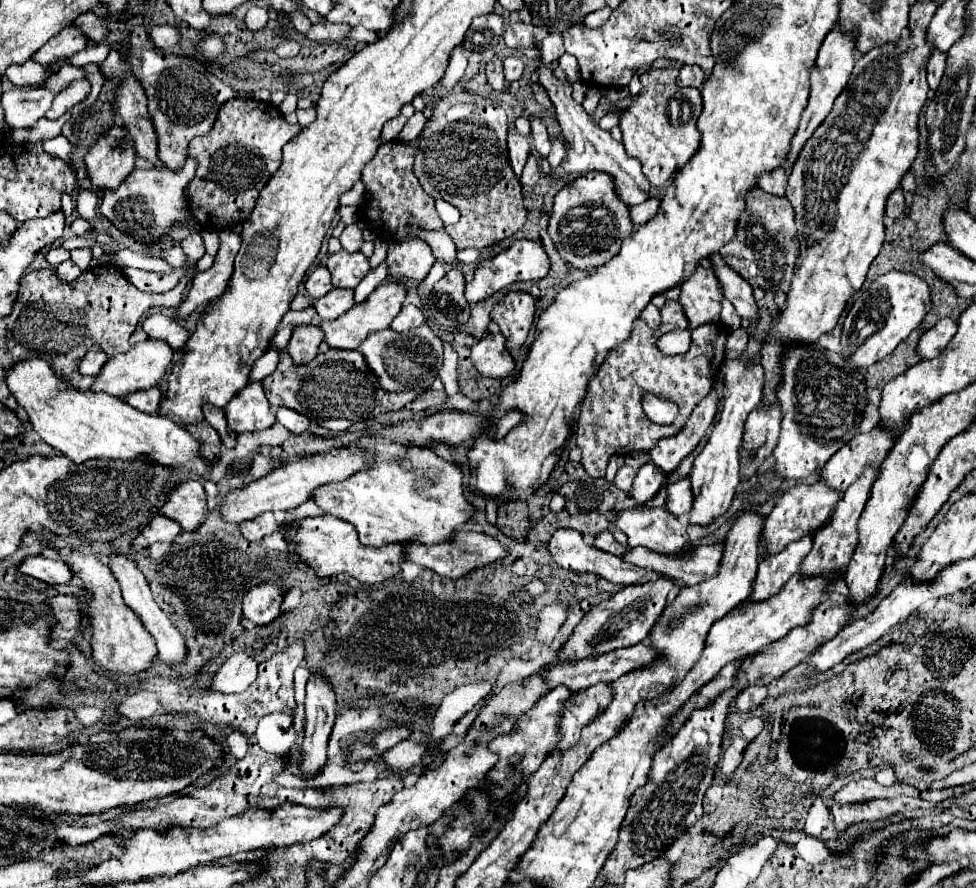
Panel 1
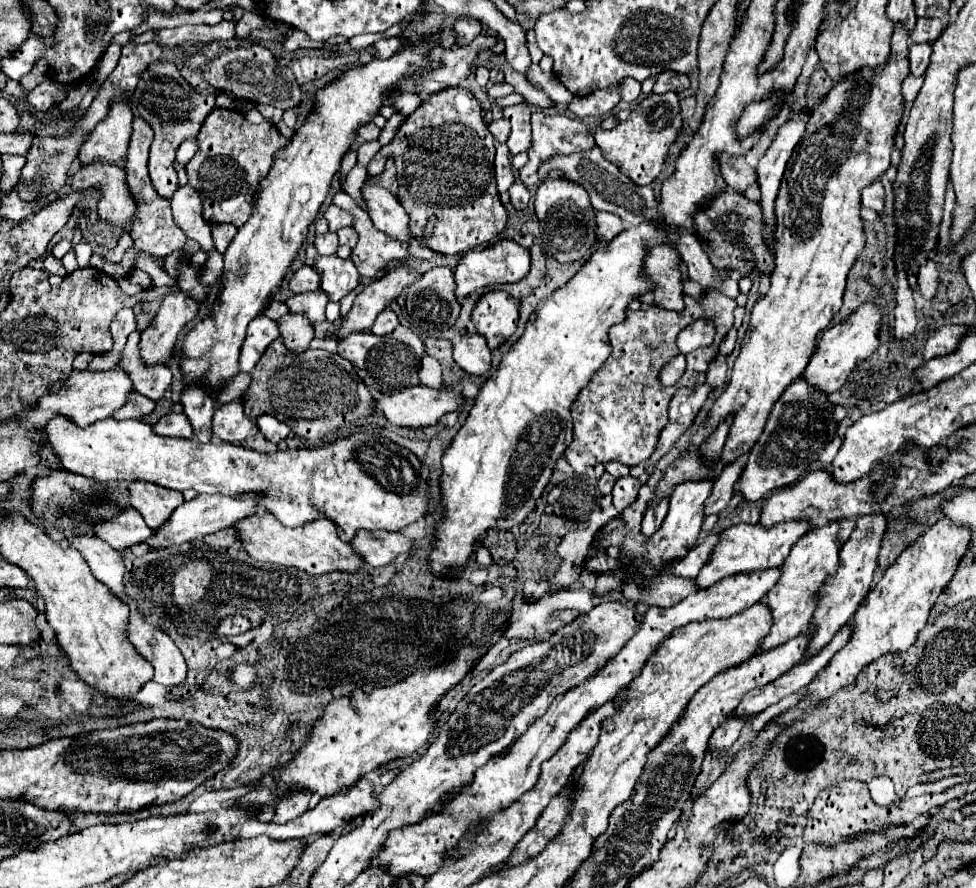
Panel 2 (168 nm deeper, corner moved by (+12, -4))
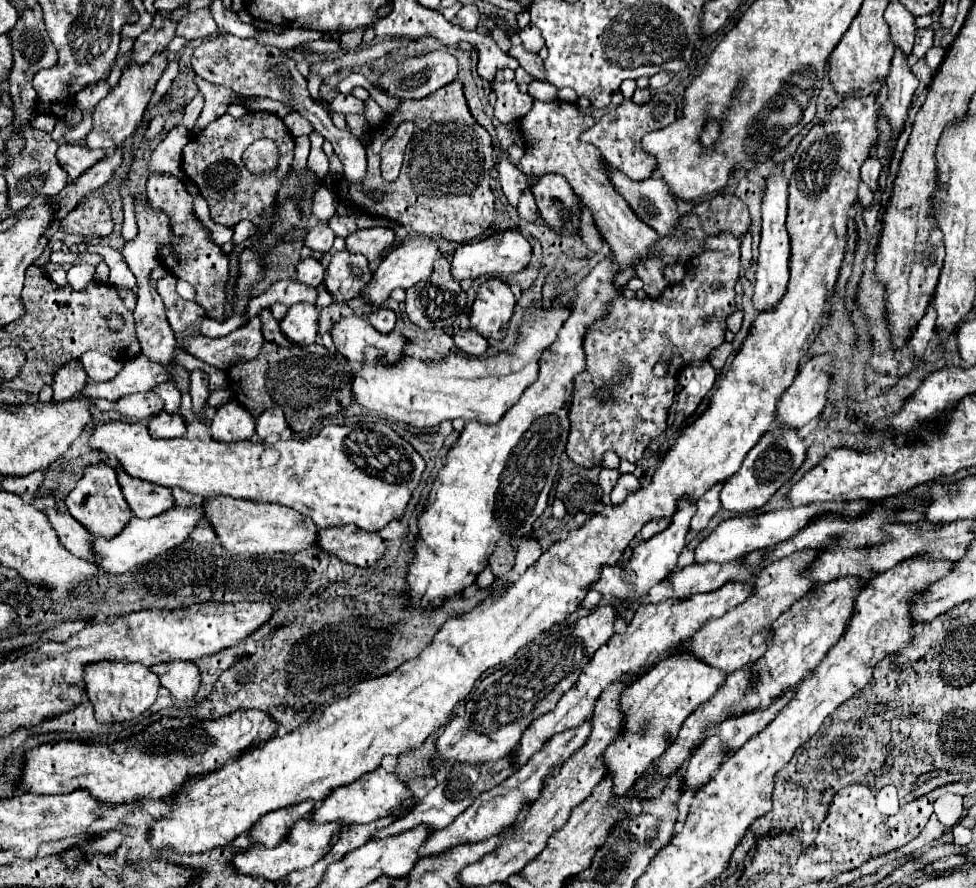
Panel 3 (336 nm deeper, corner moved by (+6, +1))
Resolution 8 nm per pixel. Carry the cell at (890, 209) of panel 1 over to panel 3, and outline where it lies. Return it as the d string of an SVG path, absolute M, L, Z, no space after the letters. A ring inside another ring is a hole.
M870 158L866 160L866 164L862 166L862 182L872 190L872 192L880 192L880 184L878 184L878 178L880 178L880 172L882 172L882 164L878 162L878 158Z

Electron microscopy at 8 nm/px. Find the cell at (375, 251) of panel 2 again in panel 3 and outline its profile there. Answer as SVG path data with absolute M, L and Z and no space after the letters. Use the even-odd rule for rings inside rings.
M368 228L358 230L346 238L346 248L352 254L362 254L368 258L368 262L374 262L380 258L380 254L390 248L396 240L396 234L390 228Z

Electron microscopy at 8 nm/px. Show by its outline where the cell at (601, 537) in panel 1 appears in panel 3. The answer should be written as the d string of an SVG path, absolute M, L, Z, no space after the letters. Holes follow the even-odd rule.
M690 498L678 500L678 512L672 516L672 524L660 534L656 534L635 547L628 562L624 564L618 562L614 566L602 566L598 582L592 584L590 589L598 590L600 594L612 594L624 602L634 602L640 596L644 596L654 584L662 582L676 568L678 556L686 548L686 536L690 532L690 522L694 514L696 514L696 502L692 502Z

